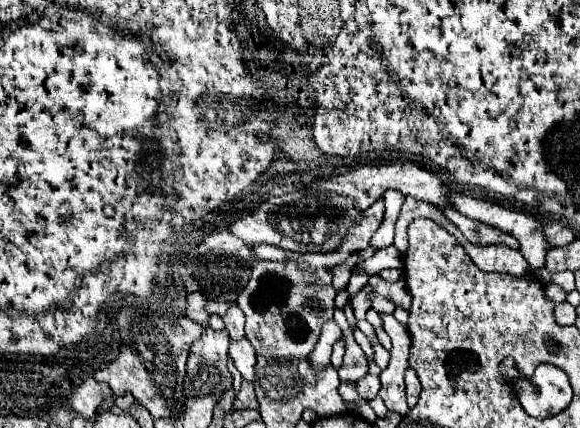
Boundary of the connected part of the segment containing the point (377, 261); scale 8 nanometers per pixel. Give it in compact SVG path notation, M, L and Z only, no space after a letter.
M396 246L380 248L370 260L358 264L358 268L364 266L368 274L378 274L384 268L402 268L402 254L396 250Z

